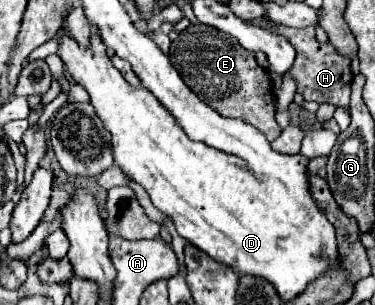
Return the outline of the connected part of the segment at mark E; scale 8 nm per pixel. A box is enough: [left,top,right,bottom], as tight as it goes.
[169,24,281,142]

